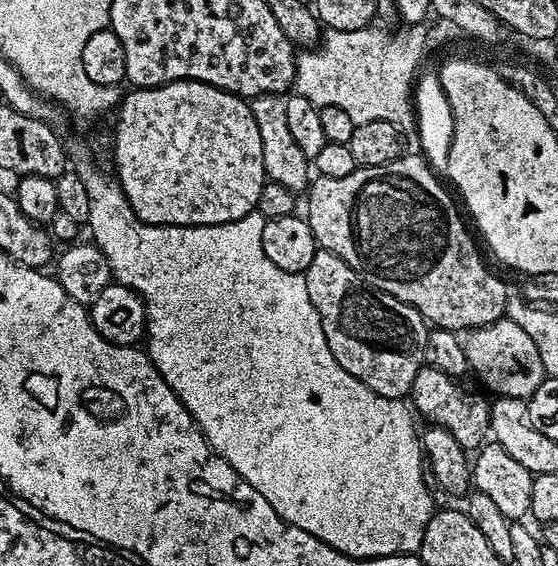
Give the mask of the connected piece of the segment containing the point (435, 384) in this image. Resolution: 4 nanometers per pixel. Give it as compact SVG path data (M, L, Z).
M423 366L419 373L415 373L408 398L411 400L412 410L420 418L422 415L429 419L425 421L432 426L447 429L447 433L451 433L451 437L455 437L461 447L477 449L482 446L489 429L490 400L484 399L477 391L468 391L463 384L464 382L452 379L447 373L439 373L439 369Z

